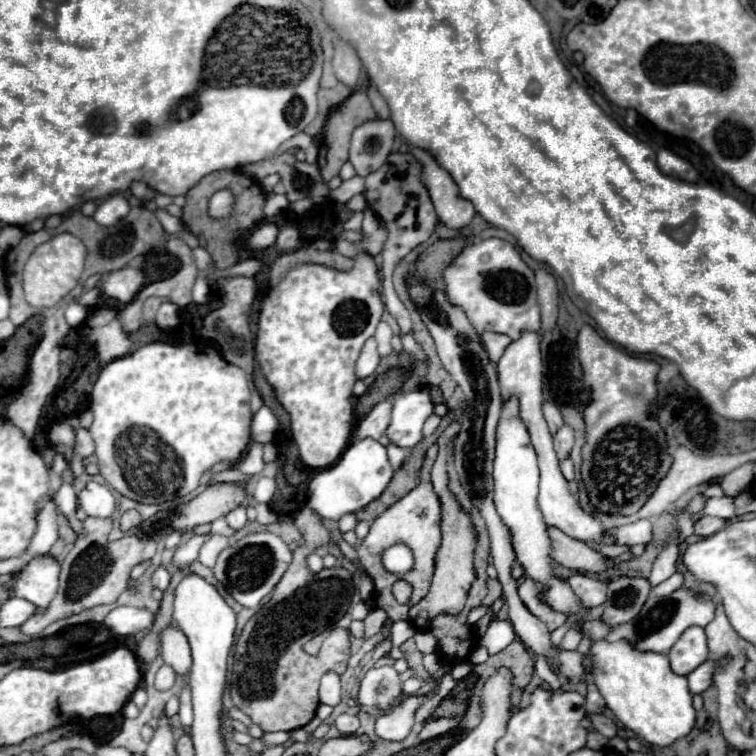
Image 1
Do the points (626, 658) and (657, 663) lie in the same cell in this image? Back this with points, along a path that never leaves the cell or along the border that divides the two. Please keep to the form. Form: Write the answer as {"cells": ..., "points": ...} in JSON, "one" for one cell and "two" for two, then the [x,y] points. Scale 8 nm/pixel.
{"cells":"one","points":[[642,659]]}

